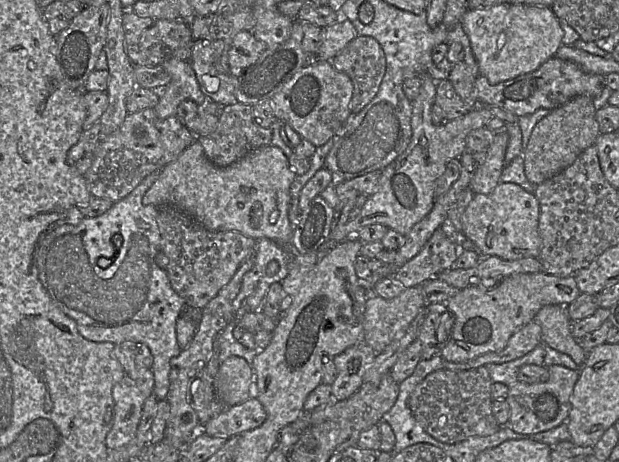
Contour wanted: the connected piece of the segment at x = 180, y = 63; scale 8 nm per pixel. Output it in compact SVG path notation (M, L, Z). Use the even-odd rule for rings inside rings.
M168 56L162 67L170 75L170 82L161 90L156 90L159 102L153 109L158 118L176 116L177 107L184 100L192 100L198 105L206 100L190 61Z

